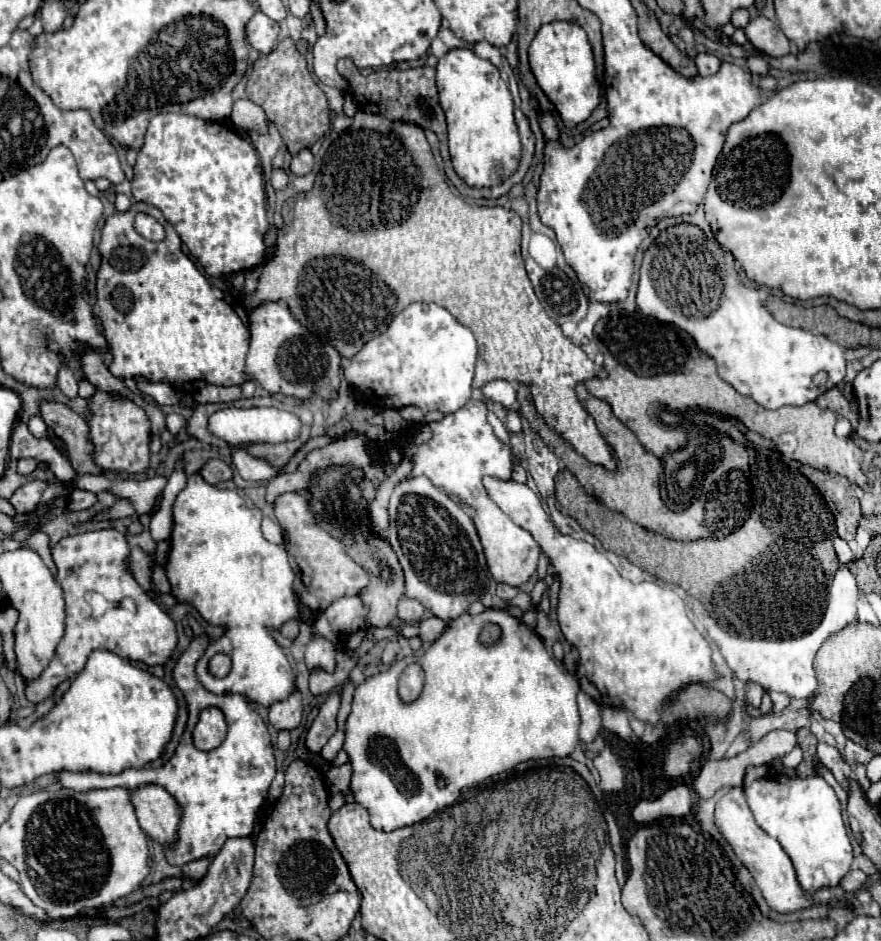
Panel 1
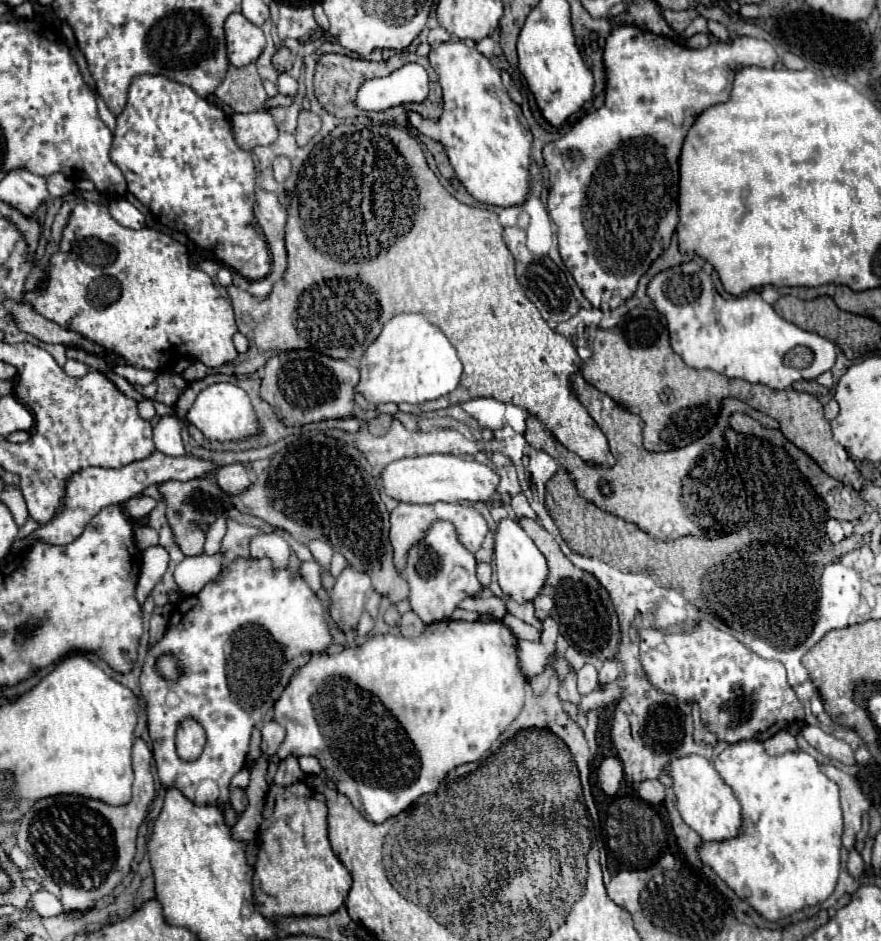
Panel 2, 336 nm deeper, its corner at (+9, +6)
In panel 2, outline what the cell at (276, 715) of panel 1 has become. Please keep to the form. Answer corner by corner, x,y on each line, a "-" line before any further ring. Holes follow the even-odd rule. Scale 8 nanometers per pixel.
268,721
264,723
262,727
262,753
264,753
264,759
270,759
272,755
276,755
278,751
278,745
284,741
284,727
276,721

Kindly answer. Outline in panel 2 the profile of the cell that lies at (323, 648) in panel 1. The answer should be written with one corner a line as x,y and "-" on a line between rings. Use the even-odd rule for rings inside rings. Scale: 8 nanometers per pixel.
266,533
266,535
258,535
252,539
250,543
250,553
252,559
270,559
274,569
284,569
288,565
288,557
290,557
290,547
288,543
274,533

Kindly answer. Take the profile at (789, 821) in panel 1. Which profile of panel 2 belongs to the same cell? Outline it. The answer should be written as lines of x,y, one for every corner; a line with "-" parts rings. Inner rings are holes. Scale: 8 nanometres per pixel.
748,739
728,745
714,767
742,803
744,827
734,841
702,843
702,861
768,921
826,901
840,873
844,823
838,787
818,769
818,761
804,751
770,757
762,741

